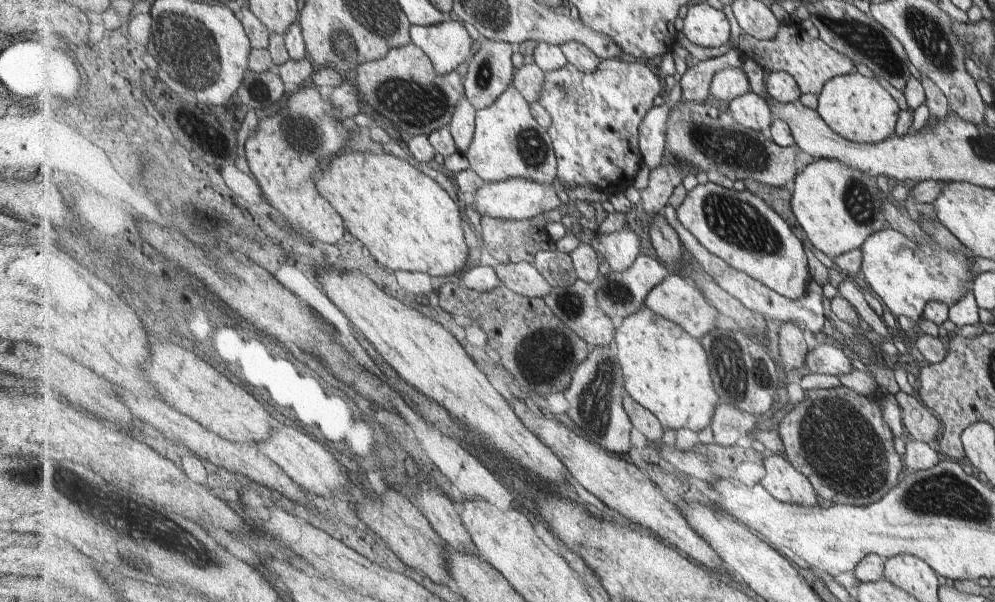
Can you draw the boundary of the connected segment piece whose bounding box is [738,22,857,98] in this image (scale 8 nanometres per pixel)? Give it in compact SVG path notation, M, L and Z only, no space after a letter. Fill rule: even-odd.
M781 24L778 34L775 38L765 41L764 39L755 39L743 33L738 44L745 54L745 59L749 58L757 61L763 68L769 71L784 71L791 74L797 80L799 89L803 93L812 93L821 95L827 82L837 76L851 75L857 73L857 66L849 56L840 54L837 50L828 46L820 37L811 38L807 30L797 24Z

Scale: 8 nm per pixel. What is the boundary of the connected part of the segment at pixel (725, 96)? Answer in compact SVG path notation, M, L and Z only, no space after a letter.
M741 67L724 69L715 74L711 101L731 103L739 96L748 94L750 89L749 78L745 76L745 70L742 70Z

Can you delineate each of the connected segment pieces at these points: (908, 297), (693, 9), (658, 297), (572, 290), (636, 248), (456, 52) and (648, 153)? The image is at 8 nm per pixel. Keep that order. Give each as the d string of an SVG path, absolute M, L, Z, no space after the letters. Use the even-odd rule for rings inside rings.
M885 228L874 233L862 247L862 273L869 286L896 318L904 316L917 323L928 301L941 302L947 307L957 303L970 288L977 276L972 262L962 249L945 250L934 241L917 244L909 238Z
M706 2L689 7L682 32L691 43L700 47L718 47L731 40L729 18Z
M675 272L670 275L662 284L659 284L648 295L644 303L652 312L671 320L674 324L681 326L695 339L702 340L709 335L716 327L719 312L705 300L705 296L697 290L696 286L685 275Z
M578 279L567 287L553 287L543 298L552 312L560 317L591 348L612 346L616 336L616 326L599 307L596 291L591 284Z
M629 226L612 234L599 235L590 244L613 271L629 269L643 252L639 236Z
M454 16L434 26L411 25L411 34L412 43L429 56L438 76L449 75L465 60L474 58L473 40L463 22Z
M666 99L663 105L654 107L648 113L640 127L640 150L650 171L658 168L665 156L669 108L670 102Z

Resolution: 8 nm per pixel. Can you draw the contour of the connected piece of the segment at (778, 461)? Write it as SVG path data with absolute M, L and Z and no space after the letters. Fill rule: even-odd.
M764 455L766 475L760 484L786 504L797 504L803 507L815 507L819 504L817 492L809 478L789 462L785 456Z

